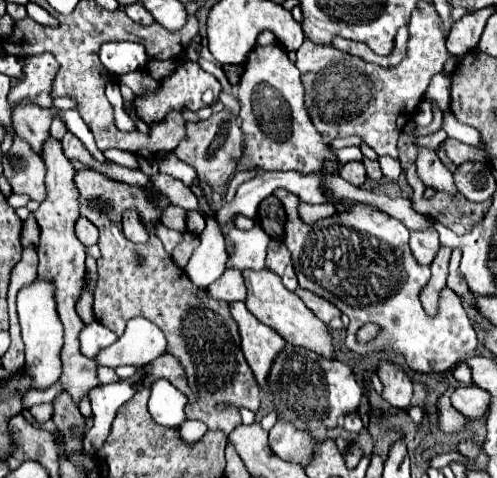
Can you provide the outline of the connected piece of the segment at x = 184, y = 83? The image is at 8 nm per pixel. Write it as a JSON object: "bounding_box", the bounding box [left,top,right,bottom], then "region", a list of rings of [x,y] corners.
{"bounding_box":[134,61,220,123],"region":[[[188,61],[188,63],[180,65],[168,79],[164,79],[164,83],[160,85],[160,89],[158,89],[156,93],[146,93],[144,97],[134,99],[136,111],[138,111],[138,115],[140,115],[146,123],[160,121],[170,109],[182,111],[182,107],[184,107],[184,109],[190,109],[190,111],[198,111],[198,109],[204,105],[204,103],[202,103],[202,93],[204,93],[206,89],[214,91],[214,95],[218,97],[218,93],[220,93],[220,83],[218,83],[218,79],[216,79],[214,75],[206,73],[198,63]]]}

